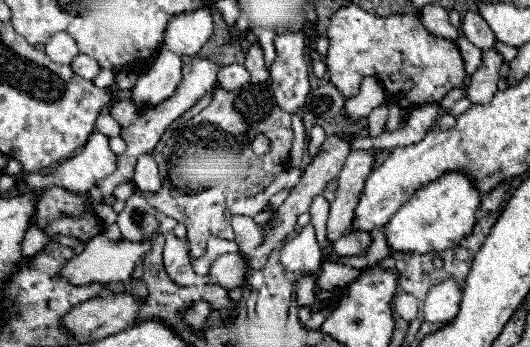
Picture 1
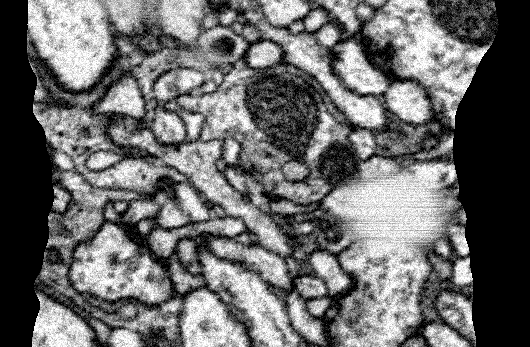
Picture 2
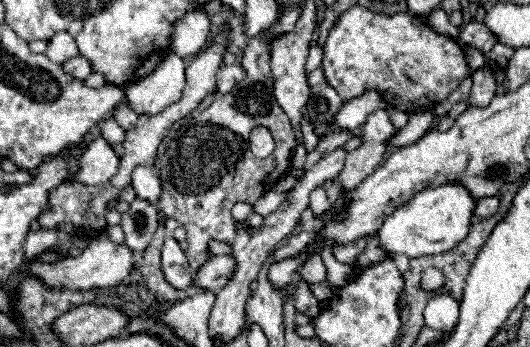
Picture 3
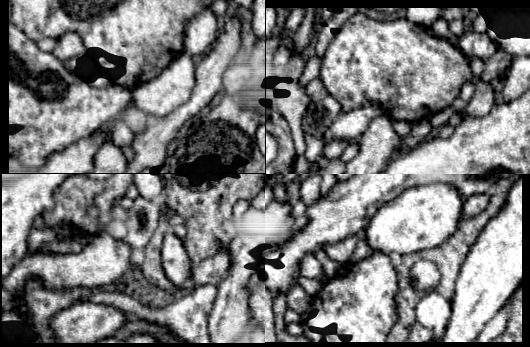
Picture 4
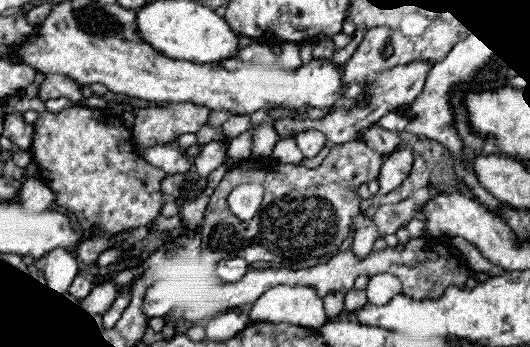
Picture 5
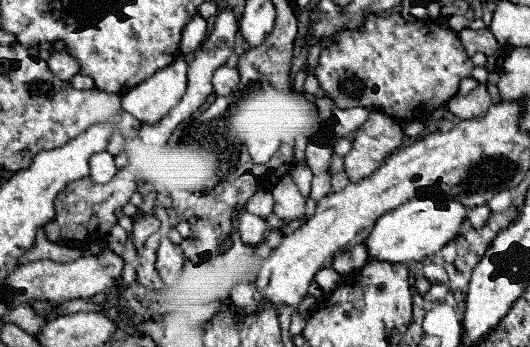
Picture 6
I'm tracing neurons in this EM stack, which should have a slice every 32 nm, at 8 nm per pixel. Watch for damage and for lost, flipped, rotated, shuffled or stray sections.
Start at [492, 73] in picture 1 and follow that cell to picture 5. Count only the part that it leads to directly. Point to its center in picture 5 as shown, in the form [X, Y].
[57, 85]

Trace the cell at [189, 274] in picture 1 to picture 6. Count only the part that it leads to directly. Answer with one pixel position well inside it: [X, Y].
[170, 261]

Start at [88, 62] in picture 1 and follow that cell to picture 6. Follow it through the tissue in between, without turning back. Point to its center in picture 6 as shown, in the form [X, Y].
[65, 67]

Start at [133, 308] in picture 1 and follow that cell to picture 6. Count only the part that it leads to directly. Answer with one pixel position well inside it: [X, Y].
[70, 337]

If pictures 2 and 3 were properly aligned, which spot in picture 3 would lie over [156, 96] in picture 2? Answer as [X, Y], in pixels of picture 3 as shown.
[191, 285]

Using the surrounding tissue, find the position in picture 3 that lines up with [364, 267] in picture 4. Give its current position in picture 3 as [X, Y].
[373, 272]

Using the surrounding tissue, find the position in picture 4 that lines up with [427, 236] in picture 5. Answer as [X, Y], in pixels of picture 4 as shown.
[105, 231]

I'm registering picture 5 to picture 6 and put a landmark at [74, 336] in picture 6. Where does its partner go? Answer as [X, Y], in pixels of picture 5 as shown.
[516, 181]

